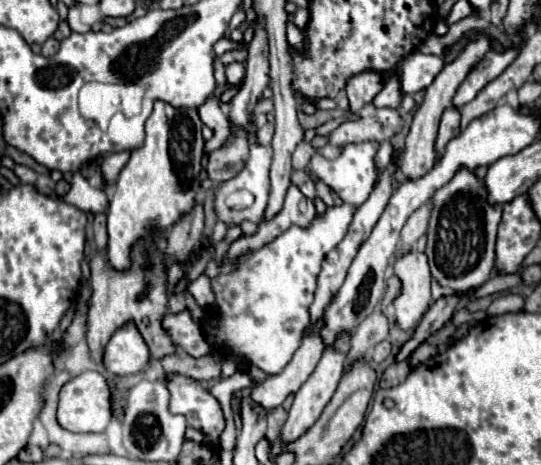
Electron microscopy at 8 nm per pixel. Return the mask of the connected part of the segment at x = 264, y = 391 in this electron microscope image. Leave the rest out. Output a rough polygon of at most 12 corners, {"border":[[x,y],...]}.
{"border":[[324,318],[312,324],[284,372],[268,376],[250,392],[266,412],[314,372],[326,344]]}

